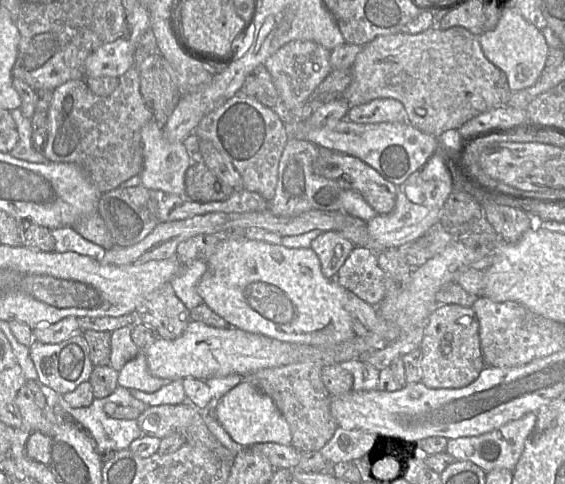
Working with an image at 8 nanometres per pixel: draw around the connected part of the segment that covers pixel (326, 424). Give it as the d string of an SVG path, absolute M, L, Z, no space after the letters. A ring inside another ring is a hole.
M309 360L309 361L304 361L304 362L292 363L292 364L288 364L288 365L280 366L280 367L264 368L264 369L260 369L255 372L249 373L245 376L242 376L242 380L244 382L250 383L256 389L258 389L262 393L266 394L273 400L277 409L282 414L282 416L285 418L287 423L289 424L291 435L292 435L291 446L293 446L294 448L296 448L297 450L299 450L301 452L319 451L330 440L330 438L333 436L333 434L338 426L334 417L331 415L331 412L330 412L330 403L331 403L332 397L331 397L330 393L328 392L328 390L326 389L326 387L323 384L322 379L321 379L321 370L325 364L339 364L339 363L320 363L319 361Z

